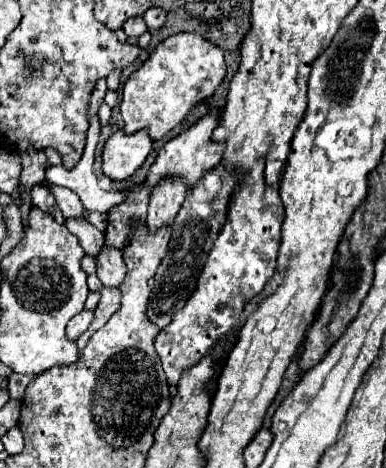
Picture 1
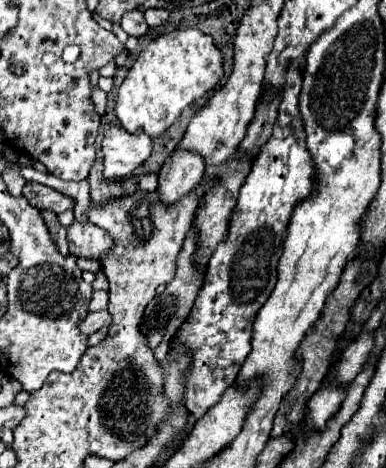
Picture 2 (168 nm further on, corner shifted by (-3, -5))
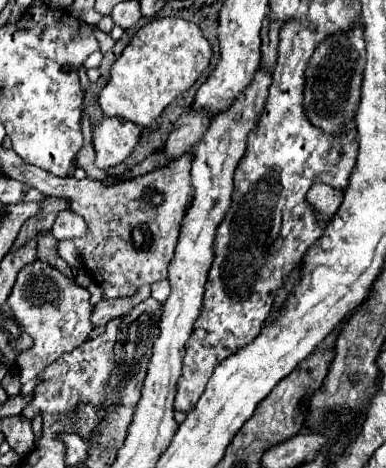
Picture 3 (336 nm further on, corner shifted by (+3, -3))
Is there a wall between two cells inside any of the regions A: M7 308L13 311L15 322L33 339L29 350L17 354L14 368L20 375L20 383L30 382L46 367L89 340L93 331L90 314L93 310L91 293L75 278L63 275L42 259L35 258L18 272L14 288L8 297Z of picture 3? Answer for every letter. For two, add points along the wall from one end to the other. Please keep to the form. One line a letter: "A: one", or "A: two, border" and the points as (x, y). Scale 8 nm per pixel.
A: one

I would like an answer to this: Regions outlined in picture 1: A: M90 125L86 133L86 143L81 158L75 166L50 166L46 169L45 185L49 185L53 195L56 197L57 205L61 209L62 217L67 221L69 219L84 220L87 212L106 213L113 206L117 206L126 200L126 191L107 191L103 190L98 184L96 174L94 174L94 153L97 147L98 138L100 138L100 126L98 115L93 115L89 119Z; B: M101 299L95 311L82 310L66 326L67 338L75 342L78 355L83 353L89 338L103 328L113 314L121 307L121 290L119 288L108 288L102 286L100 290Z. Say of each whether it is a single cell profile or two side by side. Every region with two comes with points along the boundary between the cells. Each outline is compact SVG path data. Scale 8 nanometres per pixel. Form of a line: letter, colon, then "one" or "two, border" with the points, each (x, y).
A: two, border (46, 181), (71, 189), (78, 196), (87, 211)
B: two, border (94, 311), (90, 323), (76, 338), (76, 341)

